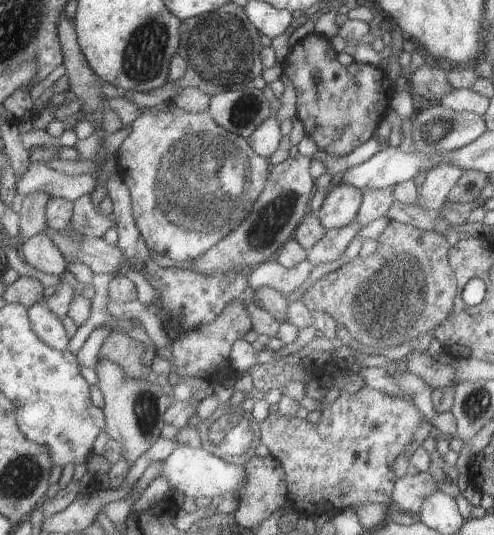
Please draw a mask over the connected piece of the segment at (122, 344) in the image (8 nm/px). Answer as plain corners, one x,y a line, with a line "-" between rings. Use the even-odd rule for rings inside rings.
111,330
110,336
96,354
96,359
106,357
122,367
128,377
139,379
143,376
140,359
144,350
144,343

